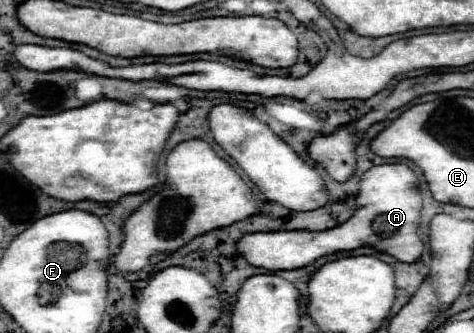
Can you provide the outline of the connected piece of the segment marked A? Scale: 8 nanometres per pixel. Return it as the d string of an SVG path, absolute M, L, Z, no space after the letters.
M381 164L369 168L359 182L359 192L355 204L363 204L355 214L329 230L309 232L309 230L277 230L277 232L253 232L245 234L237 242L239 254L257 268L269 272L277 270L295 270L311 264L313 260L341 252L353 250L359 246L371 246L379 252L391 254L399 262L417 262L419 260L419 236L415 234L419 226L421 212L421 194L417 190L417 176L405 164Z

